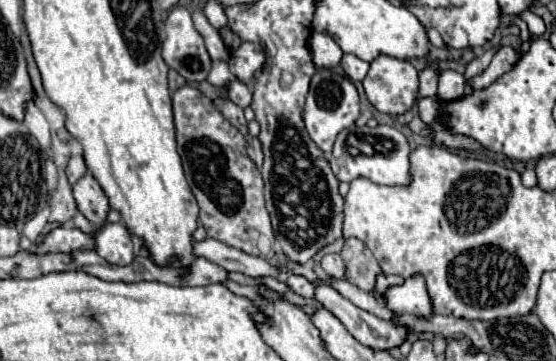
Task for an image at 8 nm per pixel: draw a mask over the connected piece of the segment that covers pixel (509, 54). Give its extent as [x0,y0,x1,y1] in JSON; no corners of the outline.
[467,46,517,90]

